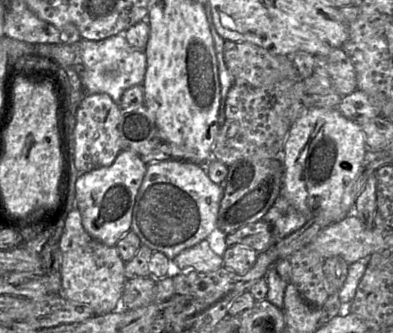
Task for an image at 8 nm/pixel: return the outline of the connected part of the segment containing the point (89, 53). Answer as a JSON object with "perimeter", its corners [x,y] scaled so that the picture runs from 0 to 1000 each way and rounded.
{"perimeter":[[[316,102],[252,123],[206,117],[188,129],[188,138],[198,144],[209,186],[211,213],[204,219],[204,234],[221,282],[270,279],[295,309],[303,309],[313,279],[326,264],[364,252],[374,204],[372,162],[366,153],[333,138]]]}

